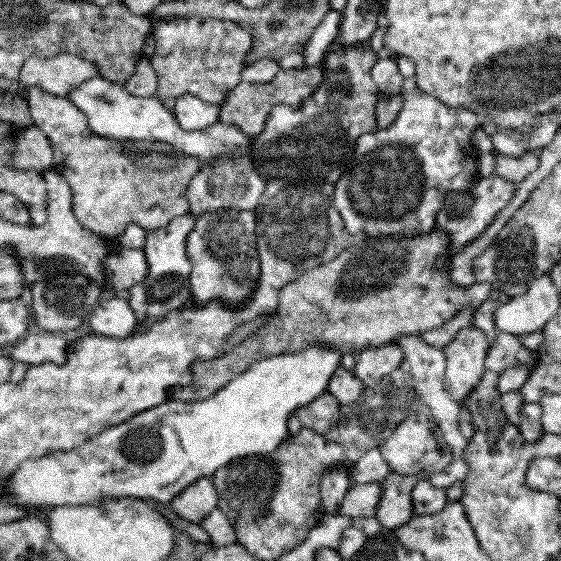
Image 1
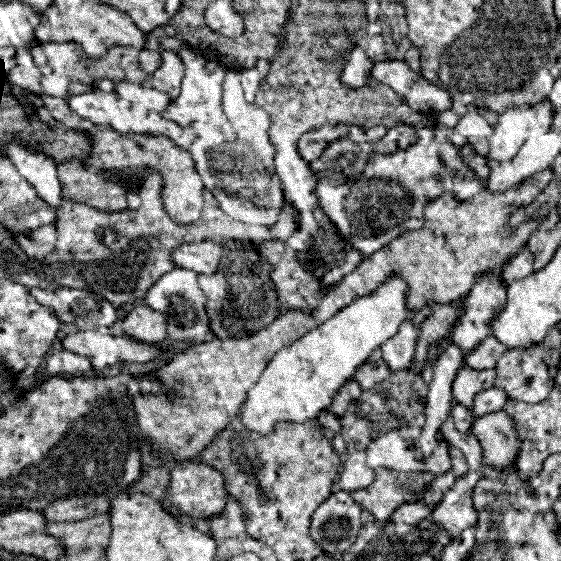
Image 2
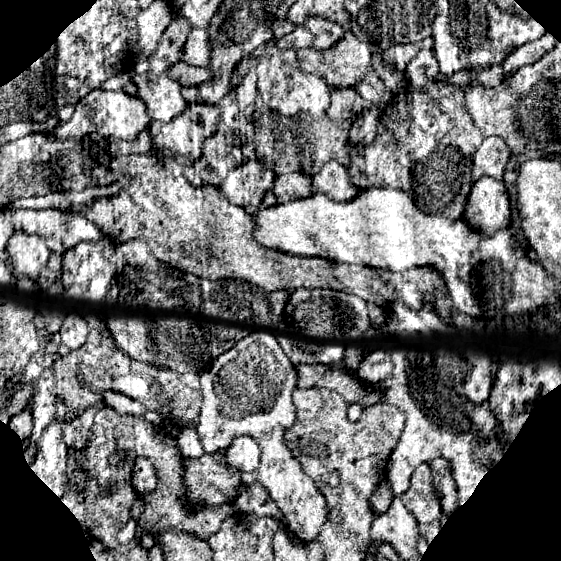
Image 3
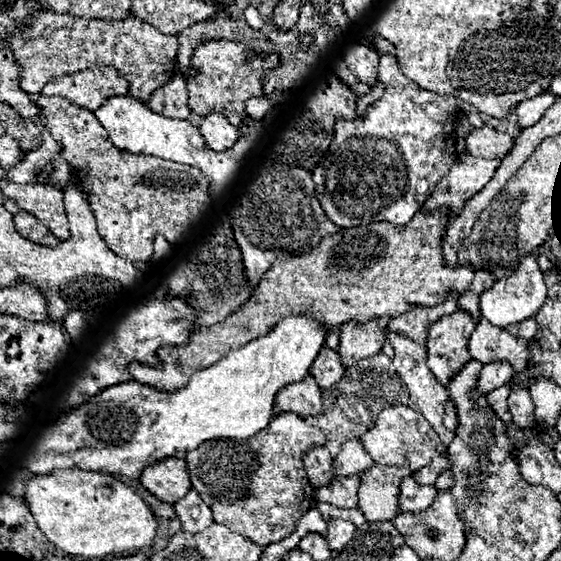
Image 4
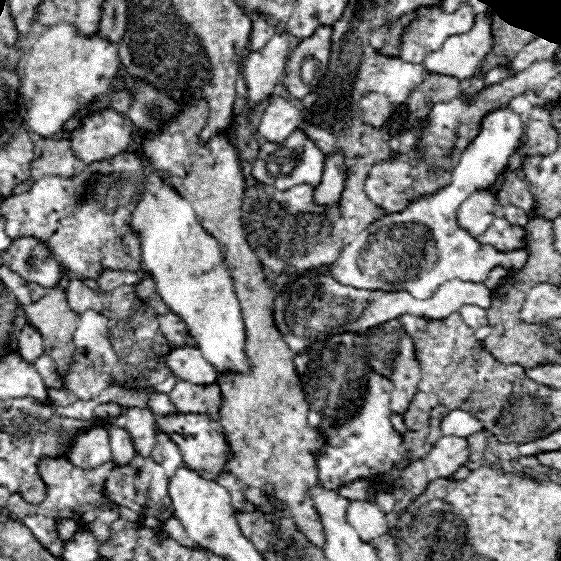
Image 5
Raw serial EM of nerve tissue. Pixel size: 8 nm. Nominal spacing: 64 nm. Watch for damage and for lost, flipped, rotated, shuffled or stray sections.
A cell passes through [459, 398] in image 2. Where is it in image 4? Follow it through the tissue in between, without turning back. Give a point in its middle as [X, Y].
[512, 527]

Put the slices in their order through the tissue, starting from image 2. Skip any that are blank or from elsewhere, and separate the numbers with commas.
2, 5, 3, 4, 1

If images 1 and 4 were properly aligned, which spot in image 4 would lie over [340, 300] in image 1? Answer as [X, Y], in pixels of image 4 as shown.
[320, 285]

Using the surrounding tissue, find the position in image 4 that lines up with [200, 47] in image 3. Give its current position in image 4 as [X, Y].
[493, 408]

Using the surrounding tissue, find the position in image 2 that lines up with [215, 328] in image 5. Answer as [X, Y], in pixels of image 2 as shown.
[358, 335]

